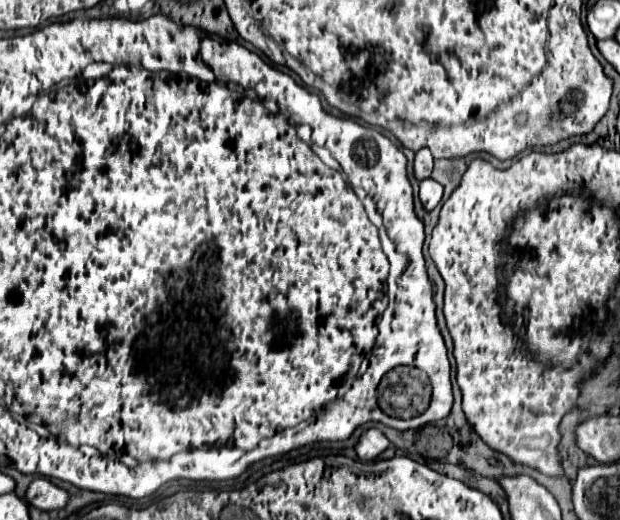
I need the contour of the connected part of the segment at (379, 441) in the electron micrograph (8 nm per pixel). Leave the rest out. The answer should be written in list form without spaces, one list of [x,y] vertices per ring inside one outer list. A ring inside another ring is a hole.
[[[369,429],[369,431],[365,431],[365,433],[361,435],[355,451],[357,451],[359,459],[363,459],[363,461],[373,461],[373,459],[377,459],[377,457],[379,457],[385,449],[389,449],[389,447],[391,447],[389,439],[387,439],[379,429]]]

